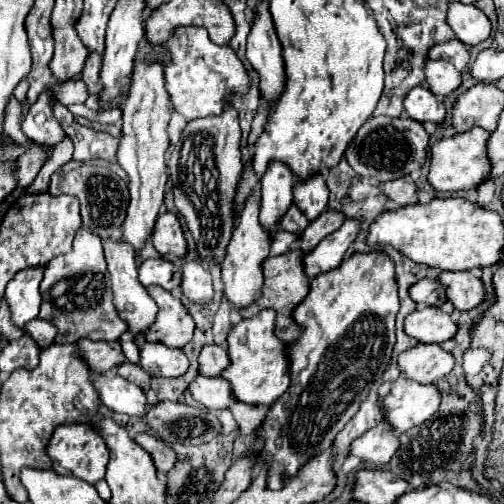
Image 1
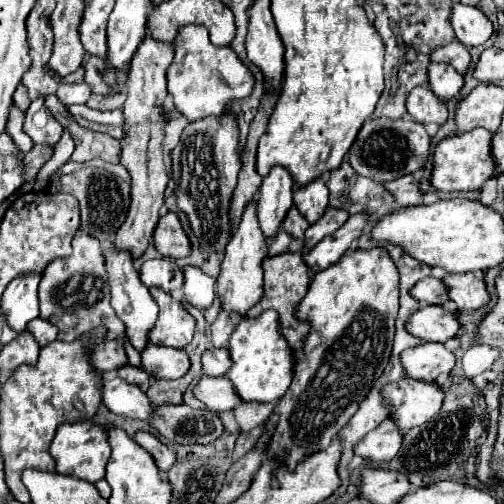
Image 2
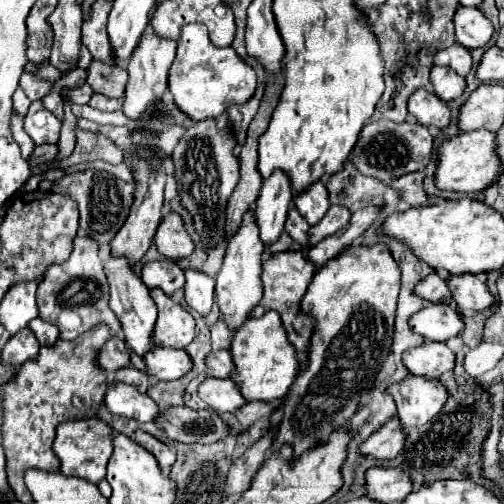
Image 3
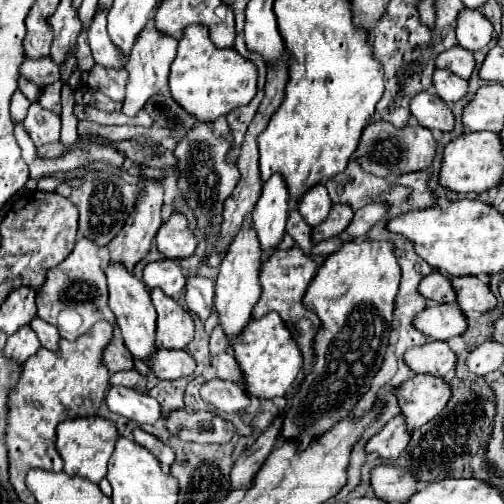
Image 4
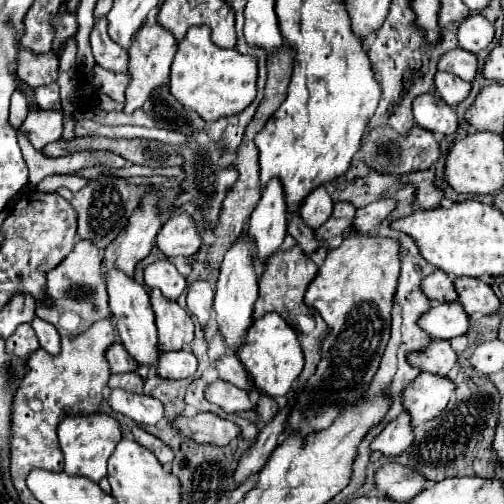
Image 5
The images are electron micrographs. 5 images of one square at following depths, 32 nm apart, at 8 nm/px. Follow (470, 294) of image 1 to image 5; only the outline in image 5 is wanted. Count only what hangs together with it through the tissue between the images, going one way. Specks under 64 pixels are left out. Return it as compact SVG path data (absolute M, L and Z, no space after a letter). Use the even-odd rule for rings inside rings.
M456 278L454 280L458 300L464 304L464 310L472 316L474 312L482 316L496 314L500 310L500 300L494 294L488 280L482 278Z

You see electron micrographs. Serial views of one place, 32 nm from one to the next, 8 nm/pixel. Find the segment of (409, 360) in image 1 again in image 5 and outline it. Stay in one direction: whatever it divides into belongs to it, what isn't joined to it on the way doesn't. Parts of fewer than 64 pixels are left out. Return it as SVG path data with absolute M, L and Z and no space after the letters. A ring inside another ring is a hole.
M434 340L422 354L410 354L410 362L424 372L446 376L458 364L458 356L448 340Z

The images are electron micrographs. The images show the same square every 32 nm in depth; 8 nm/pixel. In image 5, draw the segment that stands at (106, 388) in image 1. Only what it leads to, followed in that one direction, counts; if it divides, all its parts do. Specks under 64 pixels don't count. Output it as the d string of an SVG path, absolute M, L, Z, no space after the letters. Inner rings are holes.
M112 390L108 402L114 410L126 414L128 418L132 418L138 424L156 426L166 416L164 404L160 404L160 400L156 400L152 396L144 396L144 394Z

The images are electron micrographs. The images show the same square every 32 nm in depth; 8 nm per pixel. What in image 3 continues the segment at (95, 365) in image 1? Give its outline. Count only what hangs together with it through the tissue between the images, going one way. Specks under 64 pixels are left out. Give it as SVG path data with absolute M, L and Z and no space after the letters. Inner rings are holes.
M112 336L104 348L100 350L98 356L98 364L106 370L106 372L116 372L122 368L130 368L130 352L122 340L122 336Z

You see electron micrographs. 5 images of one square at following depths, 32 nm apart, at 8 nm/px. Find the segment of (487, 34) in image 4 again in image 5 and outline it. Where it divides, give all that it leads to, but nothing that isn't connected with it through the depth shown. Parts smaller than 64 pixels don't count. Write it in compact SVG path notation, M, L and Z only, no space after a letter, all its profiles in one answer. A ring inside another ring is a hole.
M474 14L470 18L466 18L460 28L458 28L458 42L460 42L460 48L472 52L472 54L478 54L480 50L488 48L488 44L494 40L494 28L492 24L480 16L480 14Z

